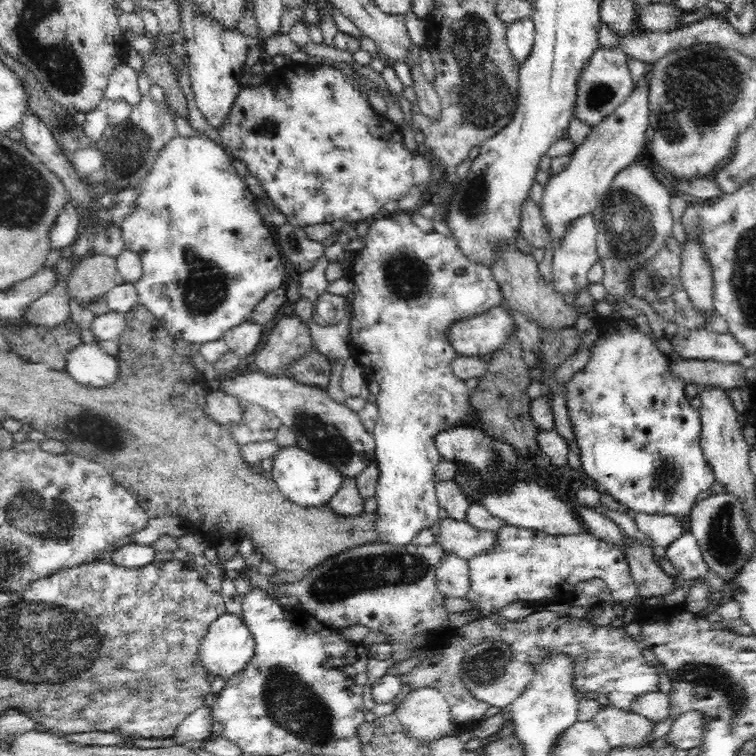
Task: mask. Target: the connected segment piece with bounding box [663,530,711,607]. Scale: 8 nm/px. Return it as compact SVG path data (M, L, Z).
M689 530L684 531L680 538L676 538L667 546L666 554L669 564L672 564L675 570L675 575L672 591L663 598L664 604L682 607L684 599L691 593L690 588L696 582L704 582L711 571L699 549L696 537Z

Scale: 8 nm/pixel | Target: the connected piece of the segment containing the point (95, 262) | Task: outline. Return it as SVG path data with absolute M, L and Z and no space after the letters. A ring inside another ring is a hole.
M94 254L77 260L67 276L68 296L86 307L99 299L113 287L123 285L125 280L117 270L117 258Z

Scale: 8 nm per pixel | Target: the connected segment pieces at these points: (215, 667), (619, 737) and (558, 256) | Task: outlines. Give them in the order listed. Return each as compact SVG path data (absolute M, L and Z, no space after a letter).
M226 613L217 618L210 626L206 637L200 642L198 659L210 676L228 680L244 670L254 653L255 639L245 625L243 617Z
M609 705L601 707L593 721L601 727L612 749L649 745L646 739L652 735L652 728L655 724L650 719L633 713L631 710L621 711Z
M593 213L578 218L570 226L552 260L552 285L559 293L574 294L588 286L587 273L599 261L597 232Z

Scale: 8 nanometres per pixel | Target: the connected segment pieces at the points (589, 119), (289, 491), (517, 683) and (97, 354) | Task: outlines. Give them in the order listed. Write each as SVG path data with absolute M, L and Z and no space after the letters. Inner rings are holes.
M602 48L594 51L581 68L577 76L576 95L573 102L572 118L578 118L586 122L591 128L600 125L601 122L615 113L616 108L627 100L634 92L634 82L626 65L628 57L618 48Z
M298 445L282 447L273 456L272 468L273 484L276 484L285 500L292 501L294 505L307 507L321 507L328 505L330 499L340 488L345 479L340 476L340 471L324 459L300 448Z
M482 642L480 645L476 644L474 649L468 650L459 667L459 678L474 698L490 706L498 706L499 709L508 709L512 701L522 695L526 688L530 688L534 672L532 666L514 661L514 656L504 642Z
M98 342L82 343L67 354L66 373L77 384L92 389L110 386L120 374L120 363L107 353Z

